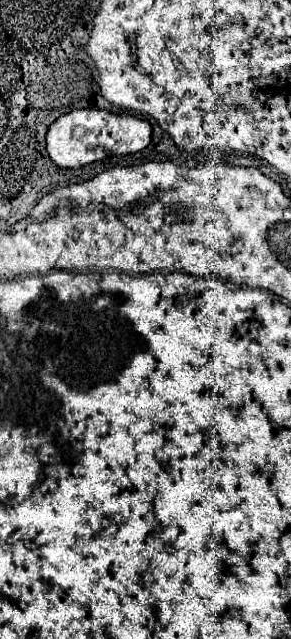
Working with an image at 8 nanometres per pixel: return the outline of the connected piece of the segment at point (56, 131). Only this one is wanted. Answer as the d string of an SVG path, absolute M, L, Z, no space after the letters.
M77 109L61 115L47 131L47 153L51 161L63 169L77 169L109 155L139 153L151 143L151 125L133 115L113 115L101 109Z

